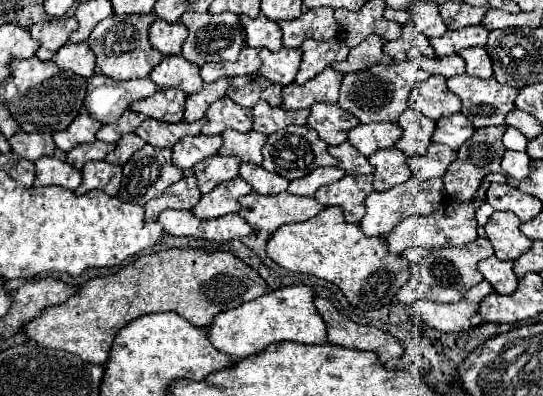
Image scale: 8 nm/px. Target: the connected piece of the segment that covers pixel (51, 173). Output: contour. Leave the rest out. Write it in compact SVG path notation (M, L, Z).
M40 157L36 161L36 187L46 187L46 185L60 185L66 189L76 189L82 181L82 173L68 165L66 161L58 161L54 157Z

